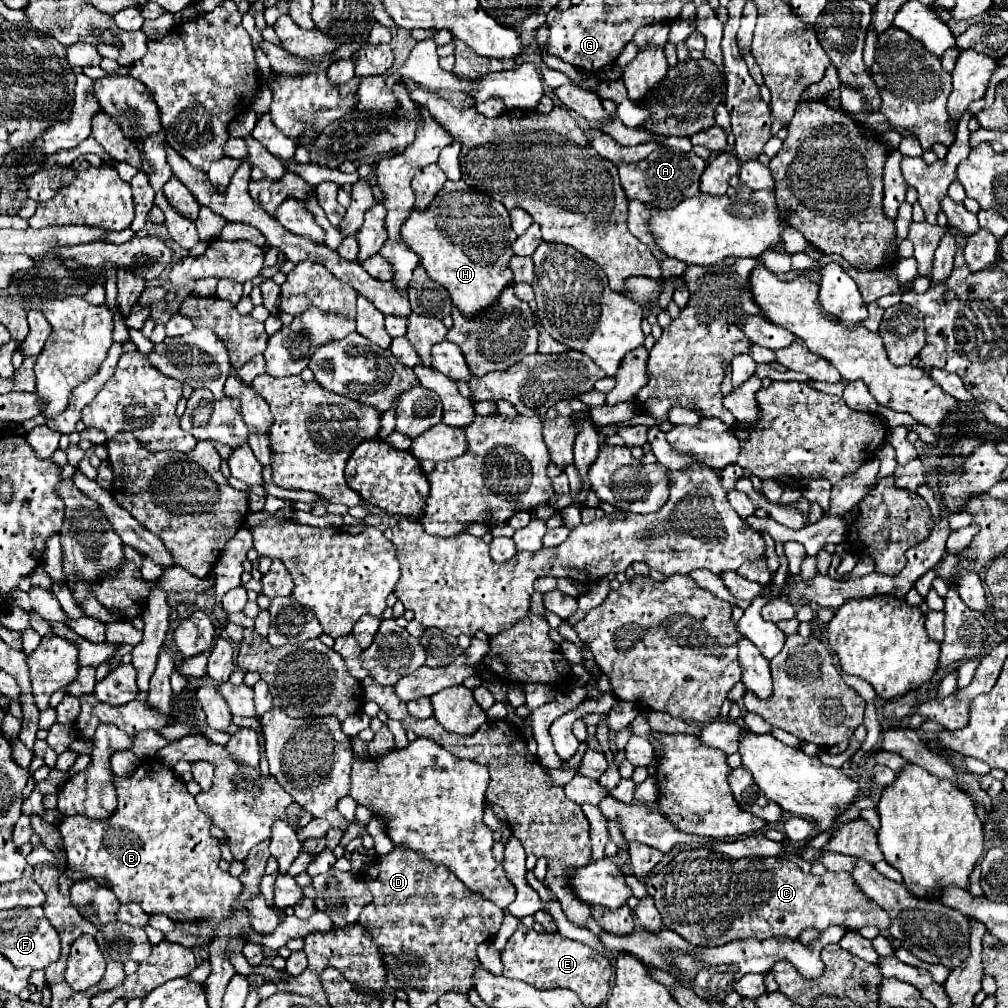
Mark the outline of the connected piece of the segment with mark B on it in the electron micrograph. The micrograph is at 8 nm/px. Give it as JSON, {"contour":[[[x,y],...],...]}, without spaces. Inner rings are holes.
{"contour":[[[149,760],[149,764],[141,764],[131,776],[115,776],[113,778],[113,784],[115,784],[115,790],[117,790],[117,808],[115,812],[107,818],[107,820],[87,820],[87,816],[63,816],[63,820],[59,822],[59,832],[61,832],[61,838],[63,838],[63,850],[67,854],[67,868],[73,870],[73,872],[81,872],[85,874],[87,878],[105,878],[109,884],[111,884],[111,890],[113,894],[117,896],[117,900],[121,904],[131,904],[131,902],[137,902],[147,914],[165,914],[169,916],[173,922],[209,922],[213,920],[213,926],[219,928],[225,920],[231,920],[235,918],[235,904],[239,902],[241,894],[243,894],[243,884],[239,878],[231,876],[229,872],[223,872],[217,864],[221,860],[221,852],[219,852],[219,840],[213,838],[209,834],[209,826],[211,826],[211,820],[207,814],[203,814],[197,806],[195,806],[195,798],[187,792],[187,786],[185,782],[181,782],[175,772],[167,766],[163,766],[161,762],[155,762],[155,760]]]}

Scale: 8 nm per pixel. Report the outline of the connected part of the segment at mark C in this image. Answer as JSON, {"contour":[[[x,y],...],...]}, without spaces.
{"contour":[[[687,848],[681,850],[669,864],[647,880],[649,896],[655,900],[655,908],[663,918],[663,926],[685,938],[693,946],[721,946],[723,942],[743,938],[799,938],[803,930],[815,928],[819,932],[829,926],[841,926],[851,932],[859,932],[865,926],[879,930],[889,928],[887,912],[857,886],[849,872],[825,872],[821,876],[805,874],[795,862],[779,856],[747,856],[741,860],[727,858],[709,848]]]}

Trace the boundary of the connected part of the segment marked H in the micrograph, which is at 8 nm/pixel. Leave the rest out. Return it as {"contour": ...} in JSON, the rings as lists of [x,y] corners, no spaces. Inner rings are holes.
{"contour":[[[447,180],[431,206],[427,206],[425,210],[413,208],[401,226],[401,238],[413,252],[419,254],[419,262],[425,266],[427,276],[441,284],[451,294],[453,304],[469,318],[475,316],[479,310],[491,306],[499,298],[503,286],[513,280],[509,262],[513,258],[511,244],[517,234],[511,230],[507,208],[501,202],[493,202],[487,194],[467,186],[463,180]]]}

